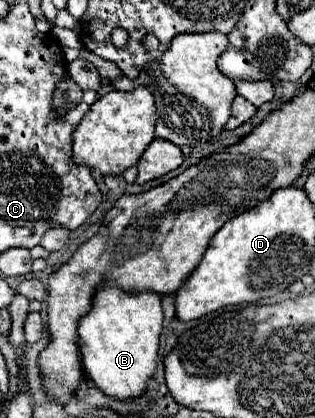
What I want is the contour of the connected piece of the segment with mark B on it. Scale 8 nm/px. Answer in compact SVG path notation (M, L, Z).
M105 282L95 290L91 310L79 318L79 352L87 376L111 398L129 400L145 392L147 380L157 368L159 334L163 324L161 296L157 292L131 294Z

